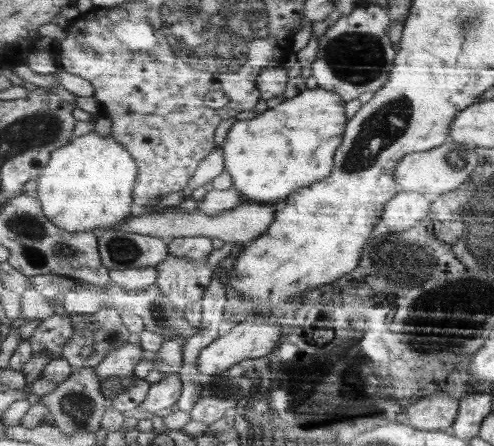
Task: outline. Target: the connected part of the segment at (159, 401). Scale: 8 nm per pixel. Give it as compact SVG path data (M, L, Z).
M173 374L157 384L152 384L149 397L140 408L153 414L165 408L176 409L176 404L181 400L183 393L184 382L181 380L181 374Z

